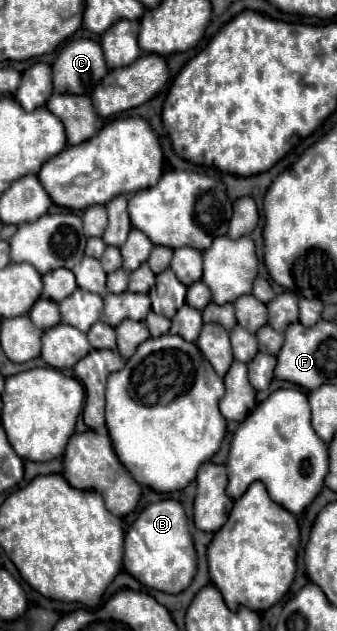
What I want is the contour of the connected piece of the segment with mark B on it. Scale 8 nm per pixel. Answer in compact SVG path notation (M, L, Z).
M177 500L149 504L131 524L125 536L123 568L143 586L167 594L179 594L191 584L197 572L197 554L189 534L189 520Z

